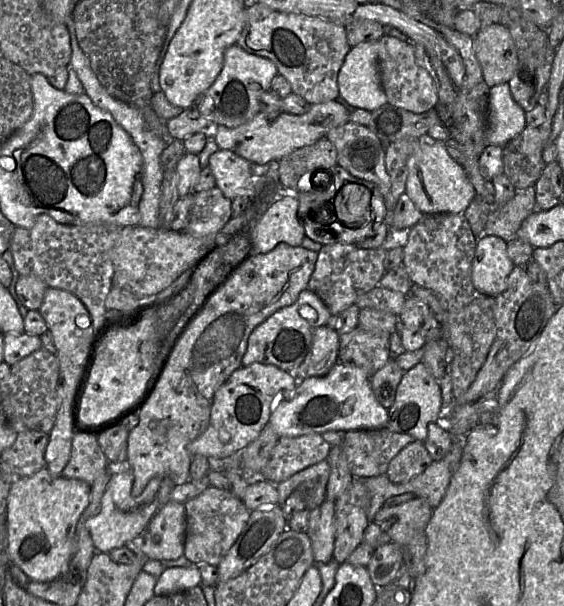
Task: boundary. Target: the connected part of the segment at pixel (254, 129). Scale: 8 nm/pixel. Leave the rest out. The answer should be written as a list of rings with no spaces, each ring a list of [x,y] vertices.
[[[336,100],[311,104],[309,110],[303,114],[259,112],[238,127],[218,125],[214,138],[220,149],[232,151],[252,164],[267,164],[278,162],[293,151],[324,138],[331,129],[349,122],[349,114],[350,111]]]

